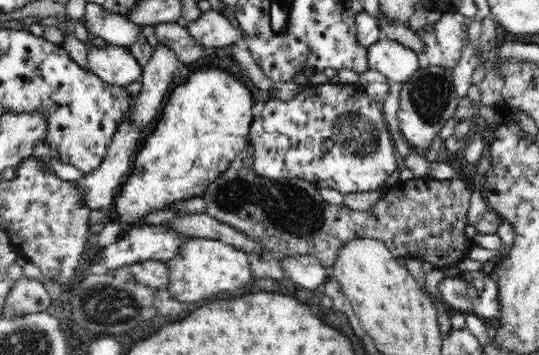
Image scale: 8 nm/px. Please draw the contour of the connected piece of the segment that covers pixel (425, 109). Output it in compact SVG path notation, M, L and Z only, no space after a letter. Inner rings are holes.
M420 66L408 81L402 83L398 103L397 120L401 135L404 135L411 150L425 153L432 147L432 139L442 131L442 127L450 119L455 120L459 99L452 80L452 71L443 67Z

